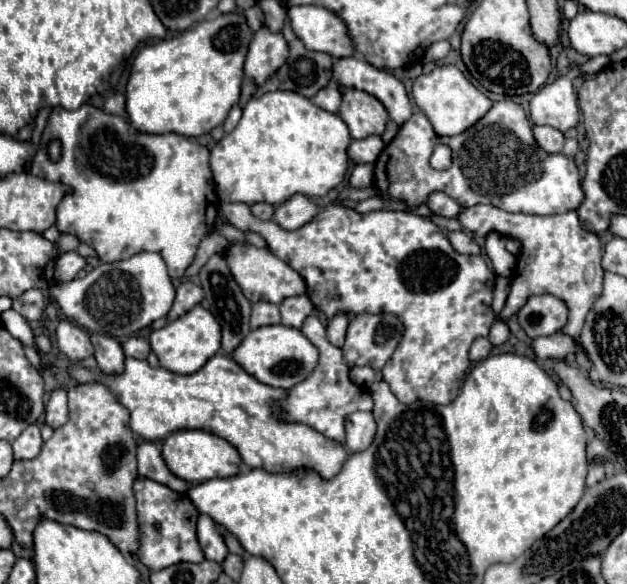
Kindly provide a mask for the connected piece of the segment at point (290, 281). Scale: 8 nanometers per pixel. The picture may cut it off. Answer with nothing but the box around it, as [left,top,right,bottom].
[225,244,305,304]

